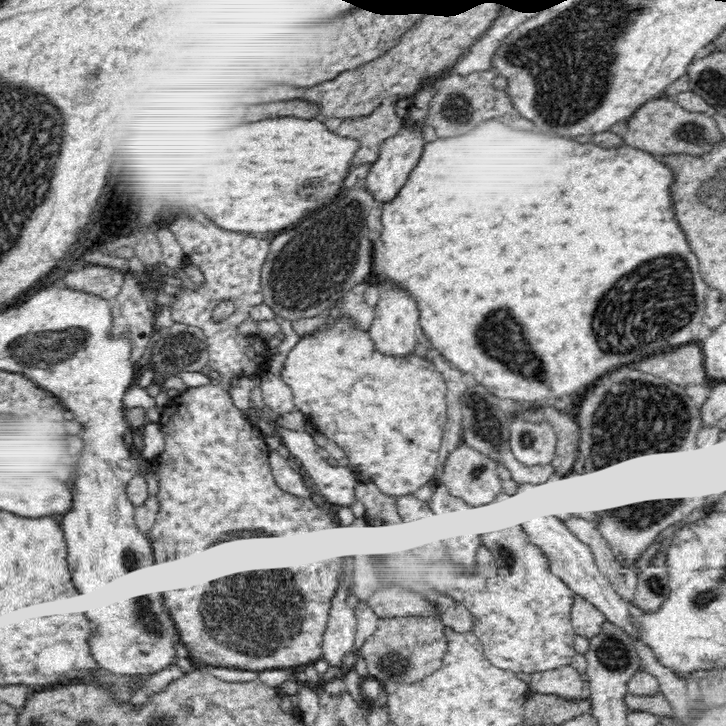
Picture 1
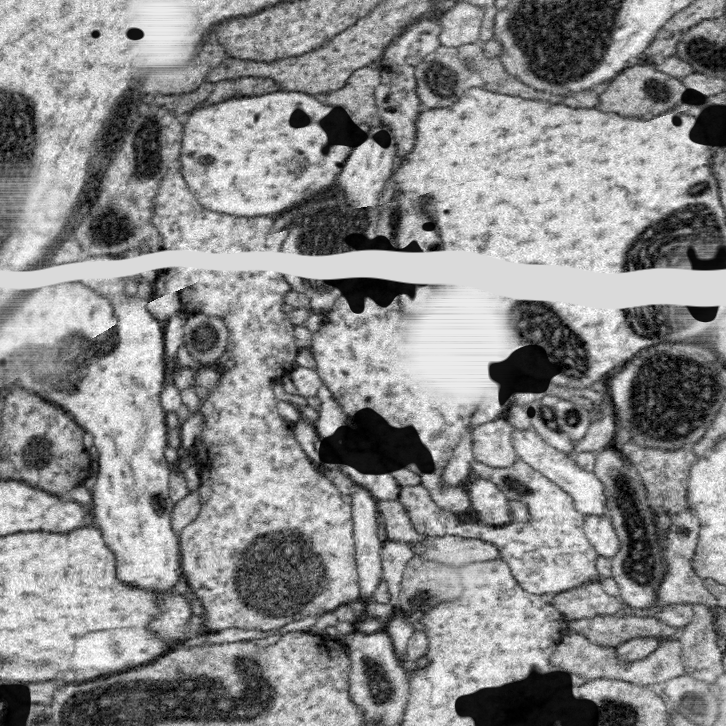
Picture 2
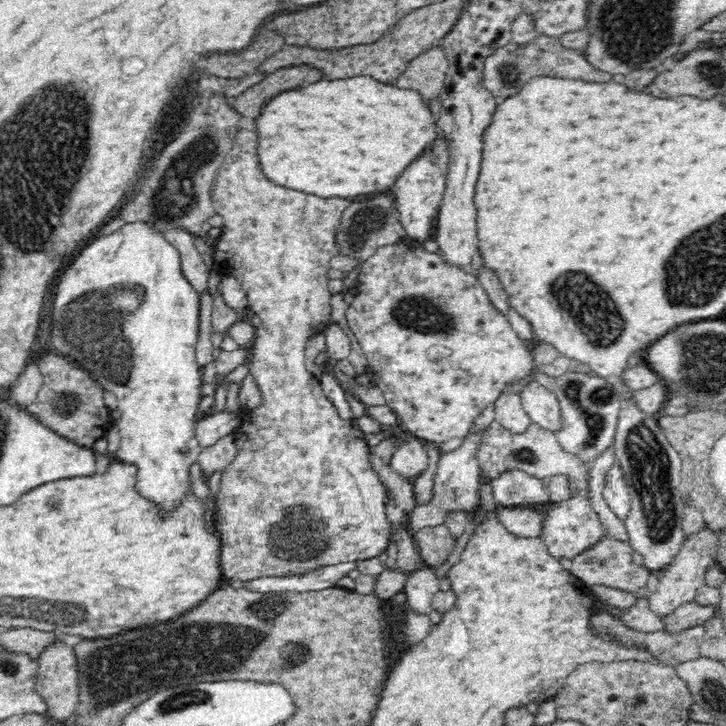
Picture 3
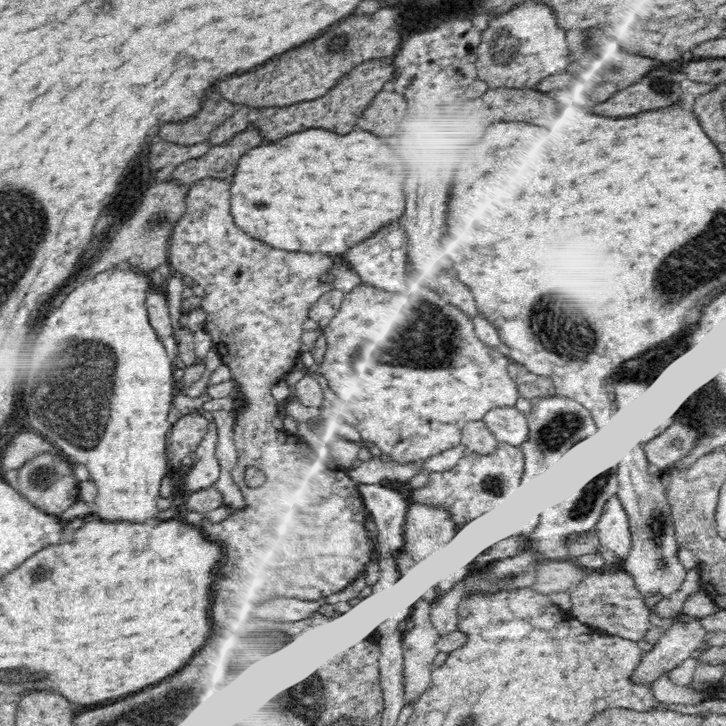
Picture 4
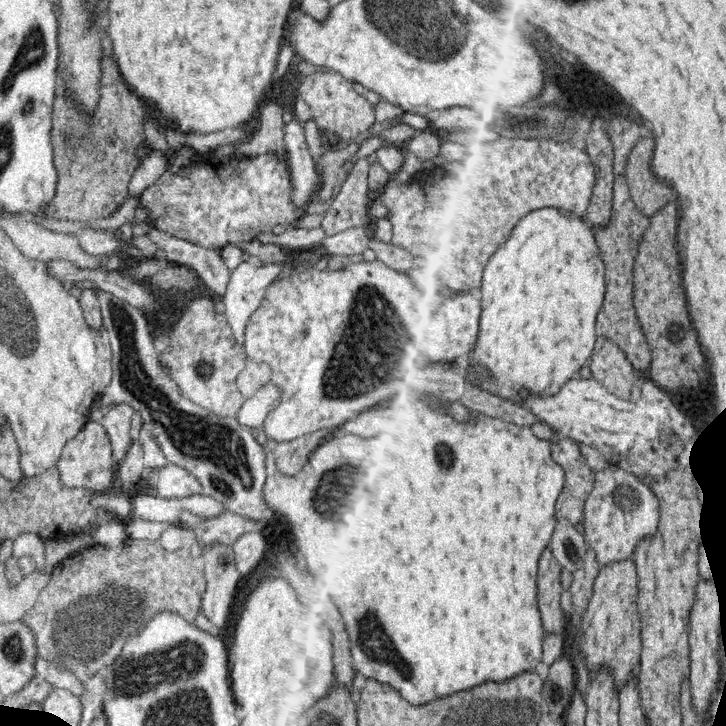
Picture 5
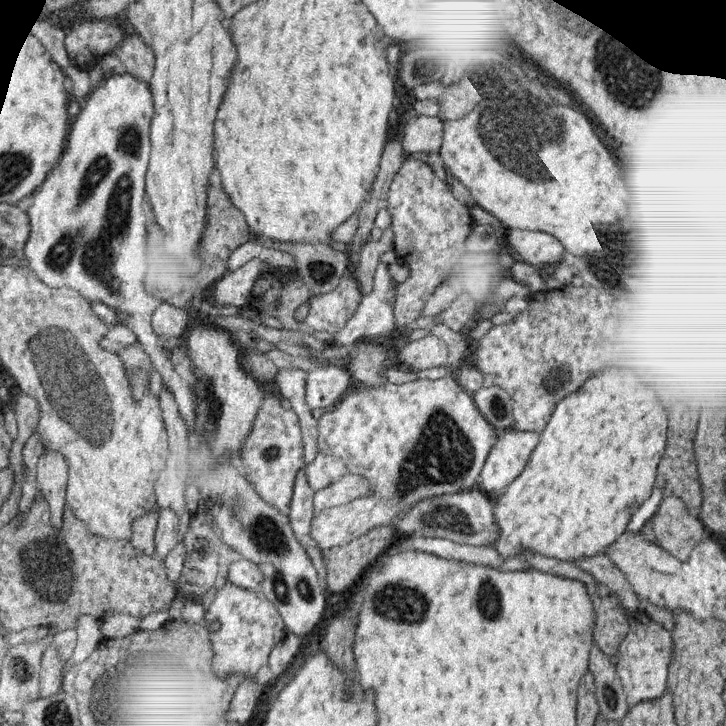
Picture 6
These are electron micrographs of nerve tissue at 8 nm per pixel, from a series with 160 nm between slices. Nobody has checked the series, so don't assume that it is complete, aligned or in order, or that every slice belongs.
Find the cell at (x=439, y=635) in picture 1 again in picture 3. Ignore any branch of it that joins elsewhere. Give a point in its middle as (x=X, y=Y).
(x=436, y=544)

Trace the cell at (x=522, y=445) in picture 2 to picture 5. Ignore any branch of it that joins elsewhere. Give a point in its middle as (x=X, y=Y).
(x=254, y=410)

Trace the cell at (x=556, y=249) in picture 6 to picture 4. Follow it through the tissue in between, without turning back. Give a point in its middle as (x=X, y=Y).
(x=159, y=314)

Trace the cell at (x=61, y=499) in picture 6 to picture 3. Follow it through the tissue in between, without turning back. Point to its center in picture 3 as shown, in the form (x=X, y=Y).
(x=683, y=577)

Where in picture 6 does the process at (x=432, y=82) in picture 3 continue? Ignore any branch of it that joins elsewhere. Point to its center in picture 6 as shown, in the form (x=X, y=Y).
(x=677, y=532)

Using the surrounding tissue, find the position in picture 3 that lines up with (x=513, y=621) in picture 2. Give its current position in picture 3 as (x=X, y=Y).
(x=535, y=597)

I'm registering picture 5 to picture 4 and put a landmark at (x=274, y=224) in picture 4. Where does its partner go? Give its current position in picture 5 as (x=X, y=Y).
(x=527, y=233)

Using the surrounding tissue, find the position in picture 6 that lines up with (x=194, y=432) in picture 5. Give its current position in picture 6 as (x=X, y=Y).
(x=249, y=522)

